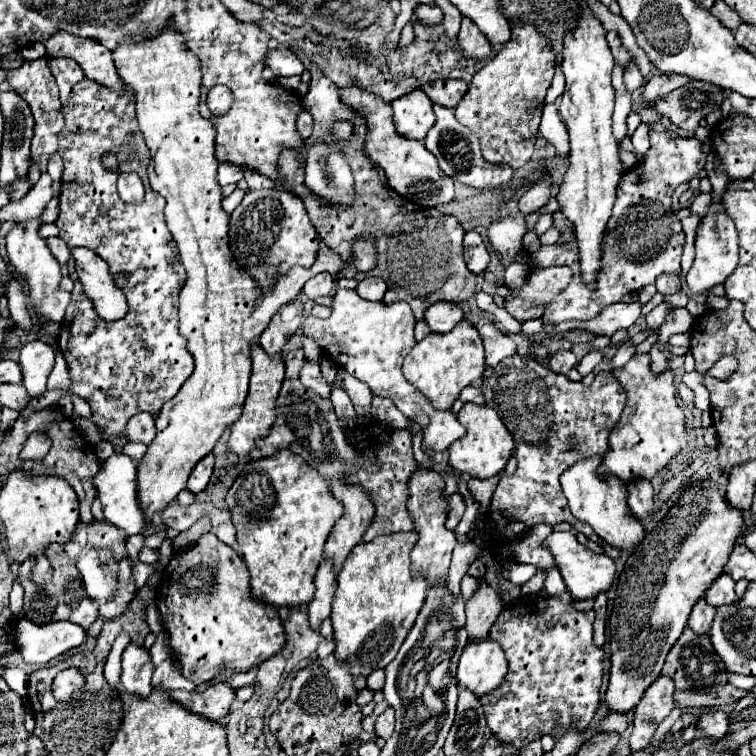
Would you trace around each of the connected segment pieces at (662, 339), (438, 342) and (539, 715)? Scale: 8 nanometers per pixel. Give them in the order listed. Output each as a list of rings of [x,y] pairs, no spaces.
[[[671,309],[665,323],[659,327],[659,341],[657,343],[659,345],[667,343],[673,333],[691,331],[691,323],[693,323],[693,319],[691,319],[691,313],[687,309]]]
[[[461,321],[449,333],[429,333],[423,341],[419,341],[403,363],[403,375],[409,383],[419,389],[427,399],[431,399],[433,407],[449,409],[459,393],[471,385],[475,379],[481,377],[485,369],[485,355],[483,355],[483,341],[477,329],[469,321]]]
[[[569,591],[555,597],[519,597],[517,601],[505,605],[499,619],[489,631],[489,637],[497,641],[505,651],[505,657],[509,661],[509,673],[499,689],[483,695],[479,701],[483,705],[487,725],[495,733],[495,737],[511,743],[517,749],[521,749],[529,741],[539,739],[543,733],[551,733],[555,735],[555,739],[559,739],[571,723],[575,723],[579,729],[585,729],[599,707],[603,651],[593,643],[595,613],[579,613],[571,607],[571,601],[573,597],[569,595]]]

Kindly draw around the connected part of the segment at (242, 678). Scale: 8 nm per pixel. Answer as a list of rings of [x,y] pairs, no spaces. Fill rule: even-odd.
[[[253,668],[246,673],[235,673],[230,676],[228,679],[228,683],[233,688],[241,688],[244,686],[248,686],[254,683],[258,668]],[[255,669],[255,675],[251,675],[251,671]]]

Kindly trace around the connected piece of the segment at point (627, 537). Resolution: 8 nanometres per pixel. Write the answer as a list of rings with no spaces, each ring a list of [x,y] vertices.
[[[601,457],[583,459],[561,475],[563,493],[569,499],[569,509],[579,521],[589,523],[593,531],[609,545],[619,547],[621,551],[633,549],[639,543],[639,539],[643,539],[645,529],[639,523],[639,519],[631,515],[631,509],[627,507],[627,487],[619,479],[613,479],[611,475],[599,475],[597,473],[599,463]]]

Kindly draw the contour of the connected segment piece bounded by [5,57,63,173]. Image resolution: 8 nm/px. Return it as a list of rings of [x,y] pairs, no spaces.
[[[45,57],[35,59],[35,61],[25,61],[21,67],[9,69],[5,81],[31,107],[31,113],[35,119],[33,139],[31,139],[31,163],[35,163],[41,169],[41,173],[45,173],[49,157],[53,153],[57,153],[57,149],[59,149],[59,131],[63,129],[63,111],[61,111],[61,103],[59,103],[59,89],[51,75],[49,61]]]

